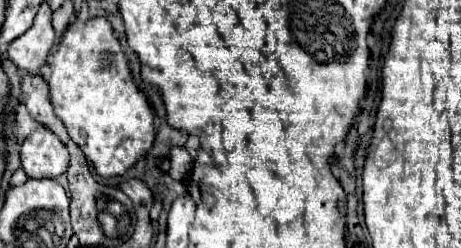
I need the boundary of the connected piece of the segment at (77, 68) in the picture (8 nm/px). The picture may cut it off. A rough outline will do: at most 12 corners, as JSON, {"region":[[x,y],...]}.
{"region":[[105,18],[65,28],[47,82],[99,176],[153,146],[153,108]]}

